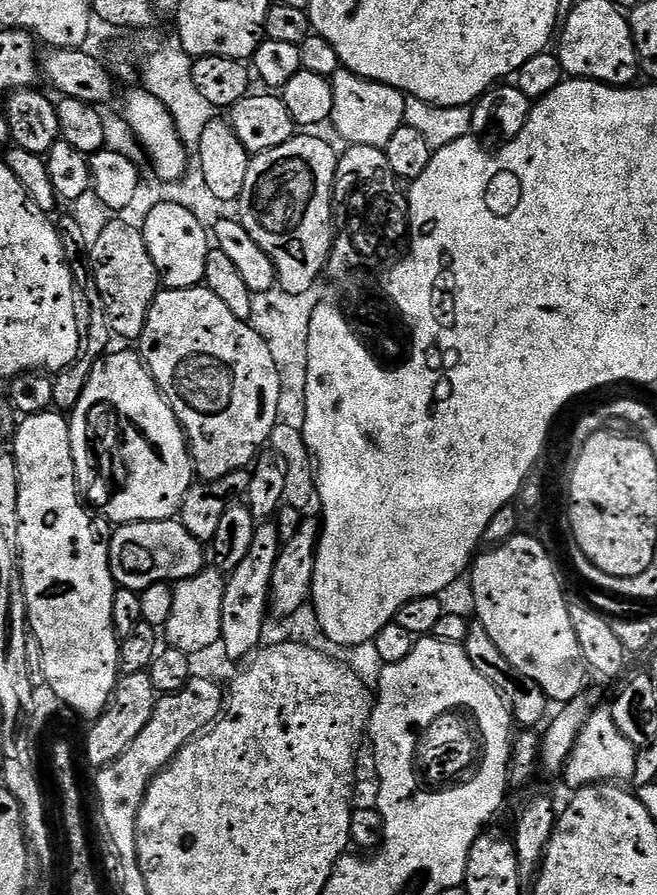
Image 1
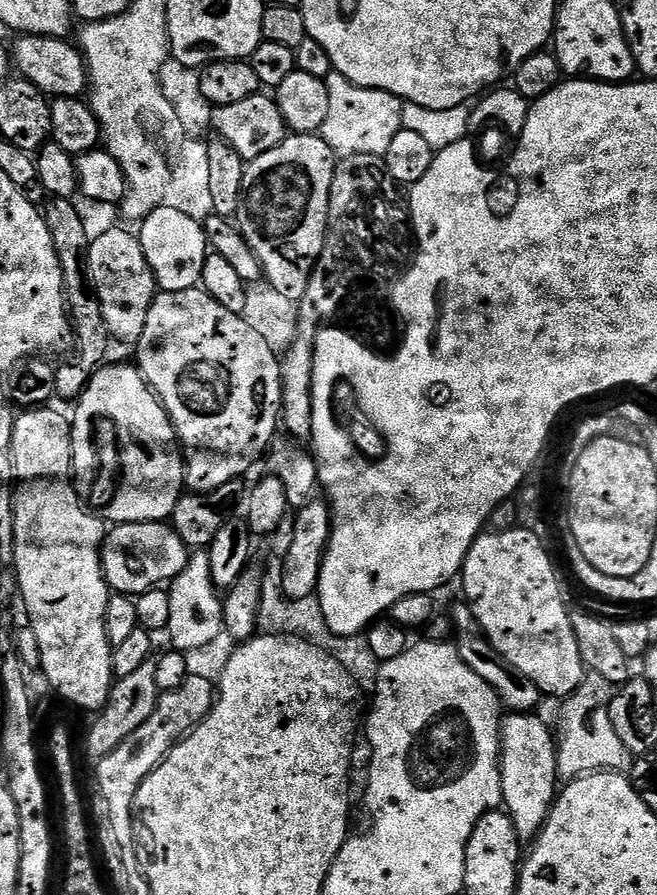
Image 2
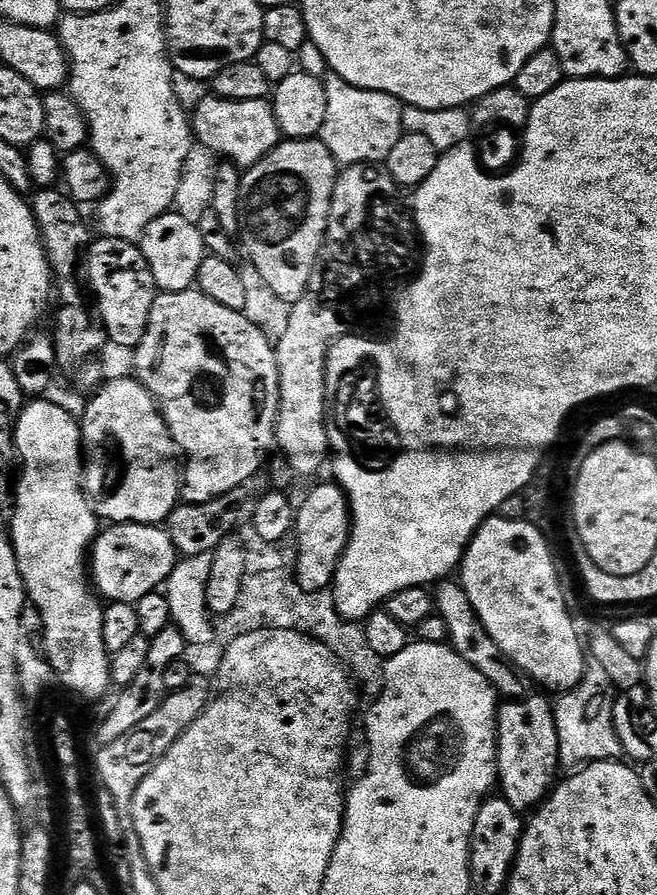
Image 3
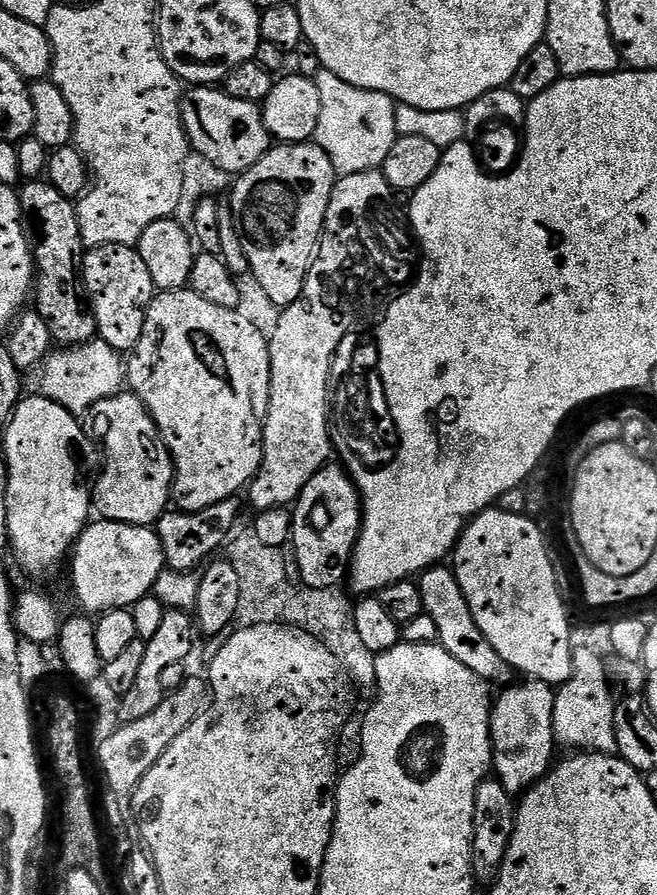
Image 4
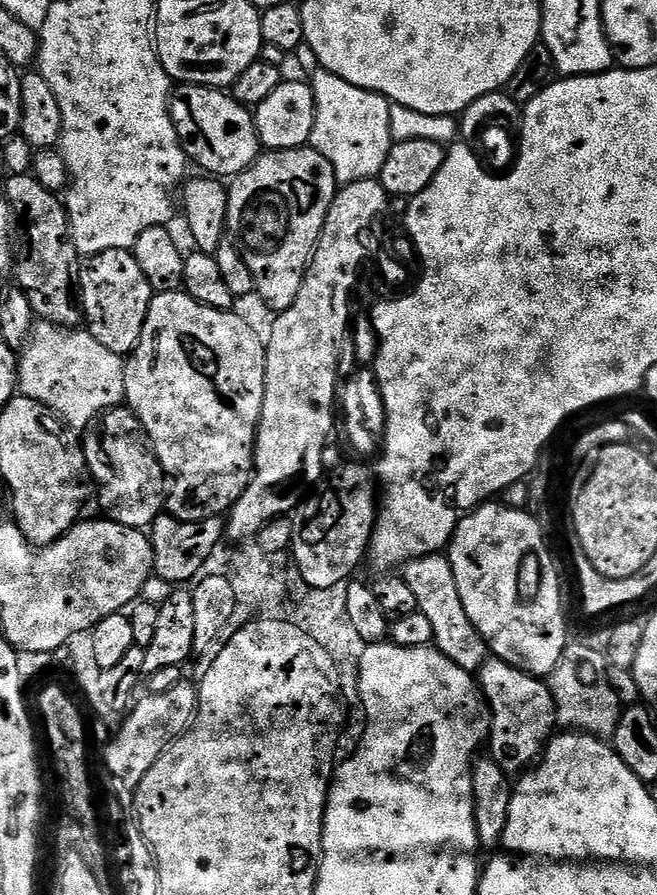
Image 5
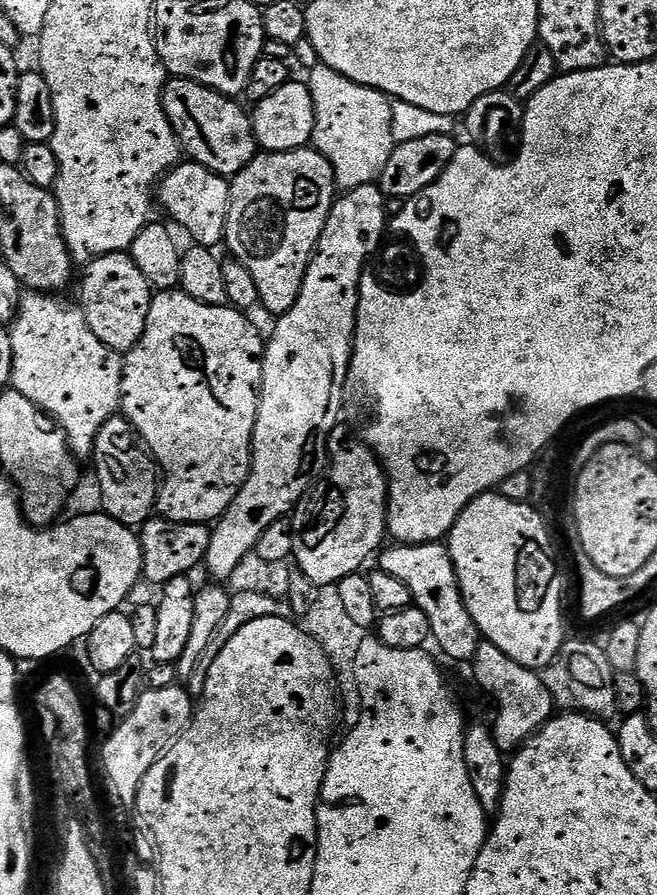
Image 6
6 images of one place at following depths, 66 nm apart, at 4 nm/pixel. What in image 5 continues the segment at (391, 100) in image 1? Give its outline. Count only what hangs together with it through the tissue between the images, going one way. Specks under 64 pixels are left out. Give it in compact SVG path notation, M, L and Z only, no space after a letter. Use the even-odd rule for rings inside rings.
M322 67L310 76L310 83L316 103L310 144L334 166L337 185L377 179L394 143L390 134L392 104L379 92L354 86Z

